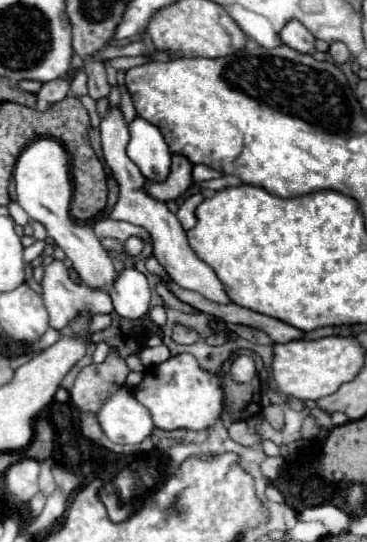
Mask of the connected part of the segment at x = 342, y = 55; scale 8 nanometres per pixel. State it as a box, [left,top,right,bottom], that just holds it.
[330,41,350,63]

